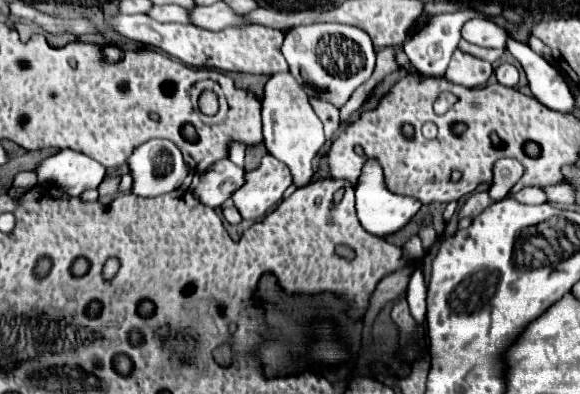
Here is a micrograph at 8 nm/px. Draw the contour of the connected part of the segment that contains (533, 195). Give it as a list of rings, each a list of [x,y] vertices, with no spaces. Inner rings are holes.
[[[523,188],[515,194],[511,194],[513,200],[521,204],[543,204],[545,202],[545,192],[541,188]]]

